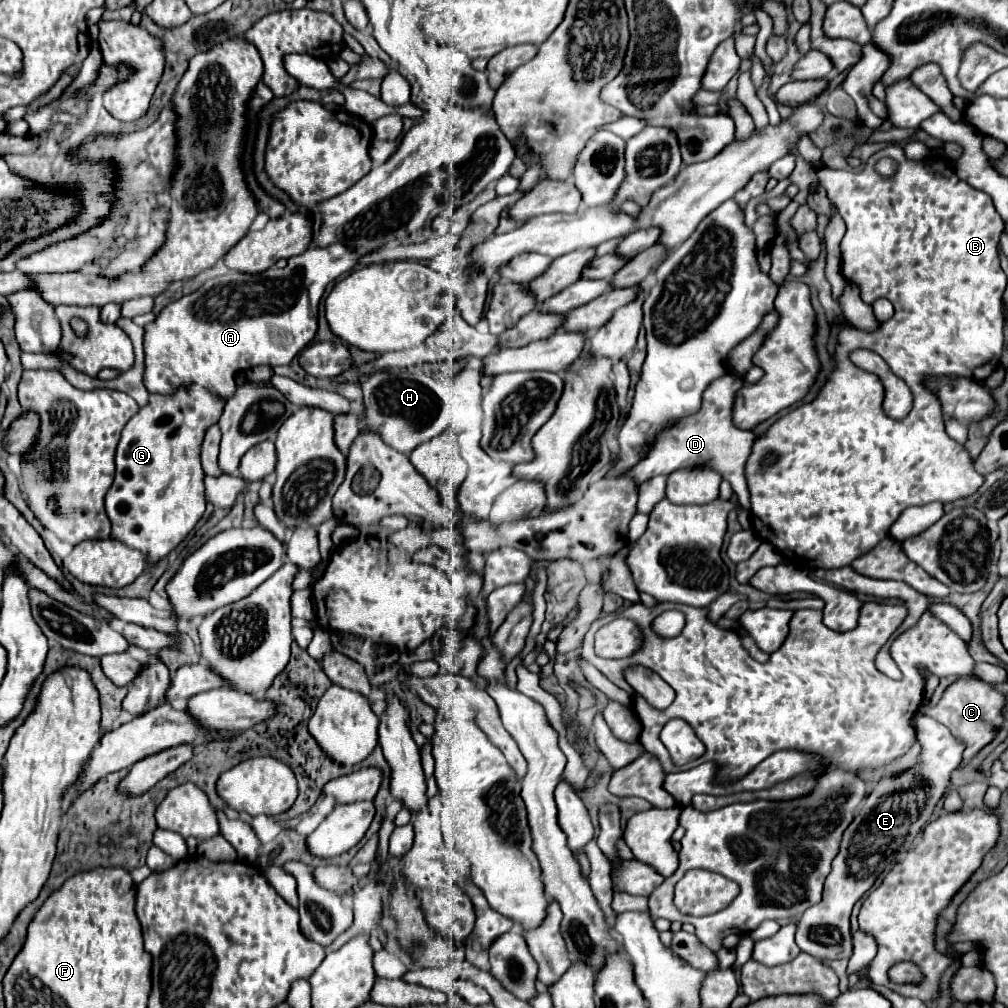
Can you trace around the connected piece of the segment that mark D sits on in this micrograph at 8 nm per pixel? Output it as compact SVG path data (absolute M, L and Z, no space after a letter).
M726 373L720 379L716 379L716 383L710 383L708 389L704 391L704 401L702 401L700 411L696 415L688 415L680 419L676 427L668 427L668 431L664 431L664 435L660 435L660 439L656 441L656 447L652 447L652 451L648 451L648 455L640 459L640 463L636 463L636 467L632 467L632 471L624 473L622 477L630 477L638 487L656 475L668 475L682 467L710 465L732 485L734 493L738 495L740 505L750 509L748 487L744 479L744 463L754 443L754 433L746 433L734 427L732 417L730 417L732 399L742 385L744 381L736 373Z

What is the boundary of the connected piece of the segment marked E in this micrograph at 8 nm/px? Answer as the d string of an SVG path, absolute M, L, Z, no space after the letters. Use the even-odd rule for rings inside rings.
M918 715L916 729L918 743L922 745L920 765L898 777L882 779L860 803L854 821L844 831L840 853L832 861L832 871L826 877L822 901L806 909L798 921L796 943L804 953L810 953L818 959L844 959L852 955L850 913L854 903L874 885L876 877L886 869L886 865L894 861L898 849L910 835L910 827L924 827L932 807L948 785L950 771L960 765L964 741L954 737L948 727L940 725L932 717ZM816 927L836 927L840 931L816 931Z

